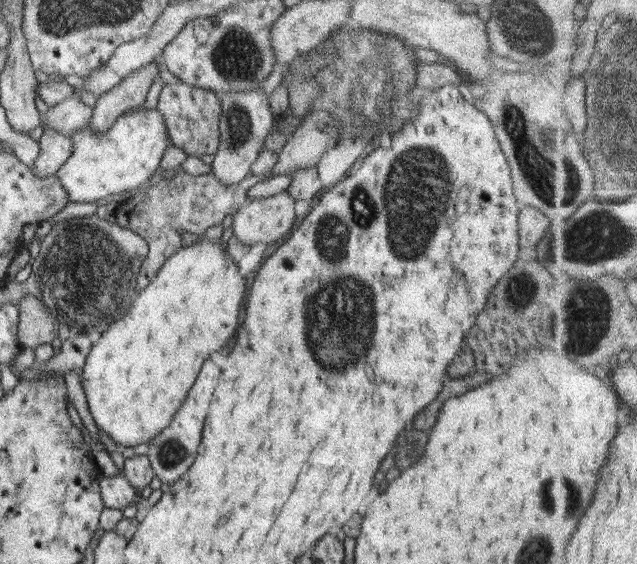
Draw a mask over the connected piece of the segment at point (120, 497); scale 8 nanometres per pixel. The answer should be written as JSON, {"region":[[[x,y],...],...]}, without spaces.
{"region":[[[116,474],[114,477],[102,477],[99,487],[105,507],[123,511],[137,500],[136,488],[127,482],[123,474]]]}

